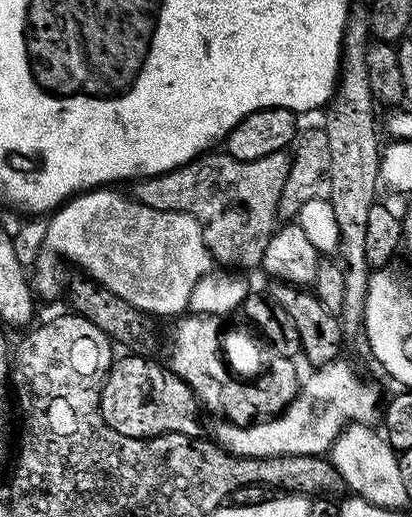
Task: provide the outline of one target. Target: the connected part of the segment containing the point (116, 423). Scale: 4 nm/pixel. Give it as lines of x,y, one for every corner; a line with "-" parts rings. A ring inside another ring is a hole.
126,353
123,357
115,358
106,380
102,386
102,396
100,397
100,410
104,421
116,433
124,433
124,437
136,437
137,439
150,439
154,435
192,435
197,436
198,431
198,411
200,404
192,389
176,373
167,369
160,362
153,363
150,359
145,359
138,353

